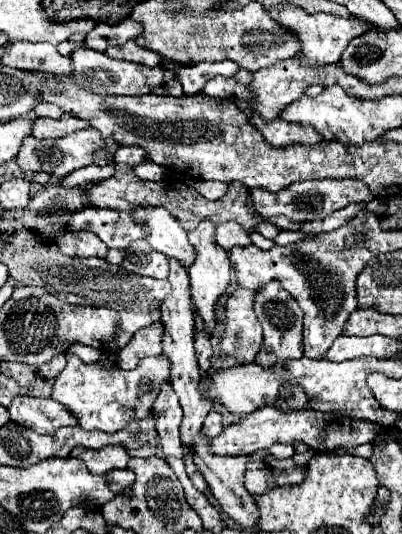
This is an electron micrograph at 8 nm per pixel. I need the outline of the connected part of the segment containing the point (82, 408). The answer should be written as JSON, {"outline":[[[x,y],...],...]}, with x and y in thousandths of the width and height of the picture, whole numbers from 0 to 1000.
{"outline":[[[408,659],[398,667],[348,674],[333,693],[269,693],[249,689],[244,682],[214,682],[189,667],[164,667],[164,674],[169,682],[134,719],[129,745],[169,760],[209,805],[249,805],[264,813],[308,805],[328,787],[353,787],[353,779],[368,779],[403,719],[423,719],[423,674],[408,667]]]}

